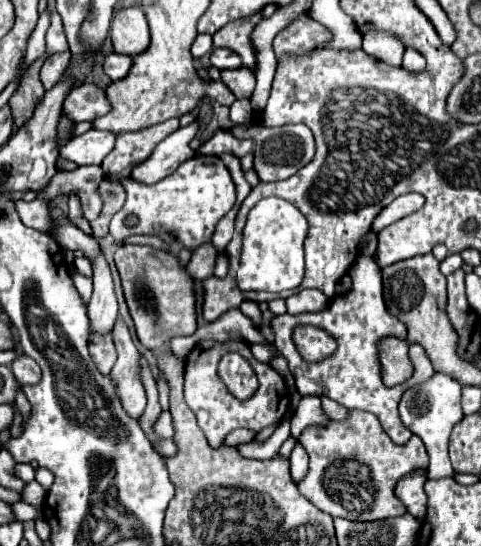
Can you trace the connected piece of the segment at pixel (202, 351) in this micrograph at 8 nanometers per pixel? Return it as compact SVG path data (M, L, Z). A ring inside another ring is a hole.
M200 341L192 349L188 359L186 359L184 397L186 397L188 407L194 411L196 419L198 419L198 425L202 427L208 443L214 449L222 447L226 435L230 431L234 431L234 429L246 427L246 429L252 429L252 431L258 433L260 429L278 423L282 419L282 415L286 413L288 405L290 405L290 393L288 393L288 387L286 387L282 375L276 373L270 365L256 361L252 351L250 351L250 345L244 343L244 341L226 341L226 343L220 343L220 341ZM228 351L242 353L250 361L250 365L254 367L256 375L260 377L260 387L248 401L238 401L234 395L226 393L226 387L222 385L220 377L216 375L216 365L222 359L222 355L228 353Z

